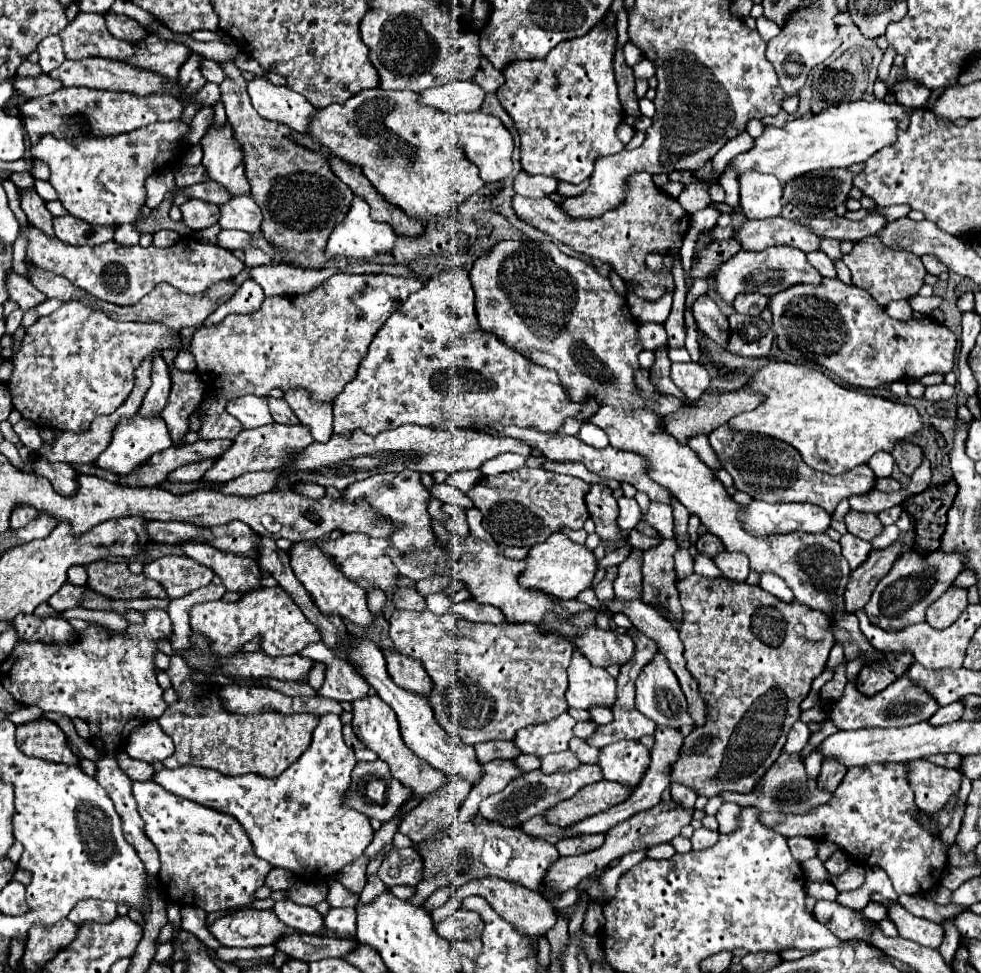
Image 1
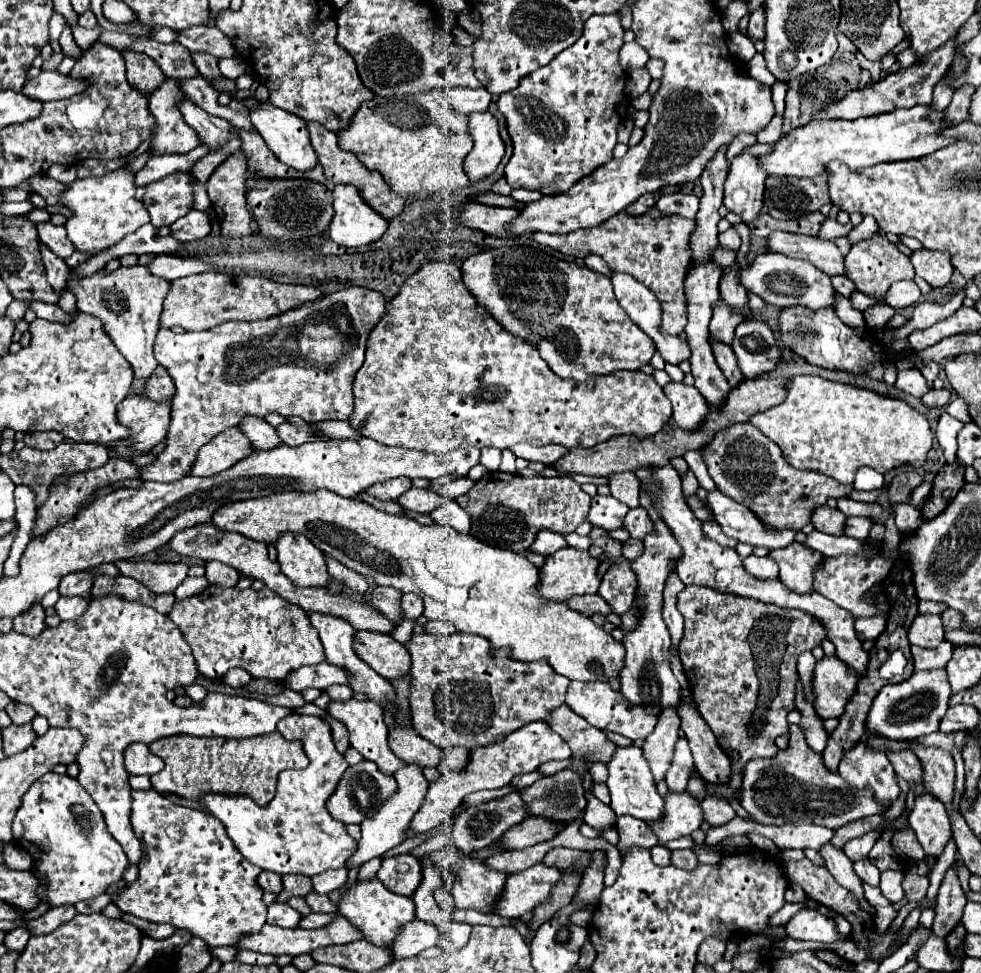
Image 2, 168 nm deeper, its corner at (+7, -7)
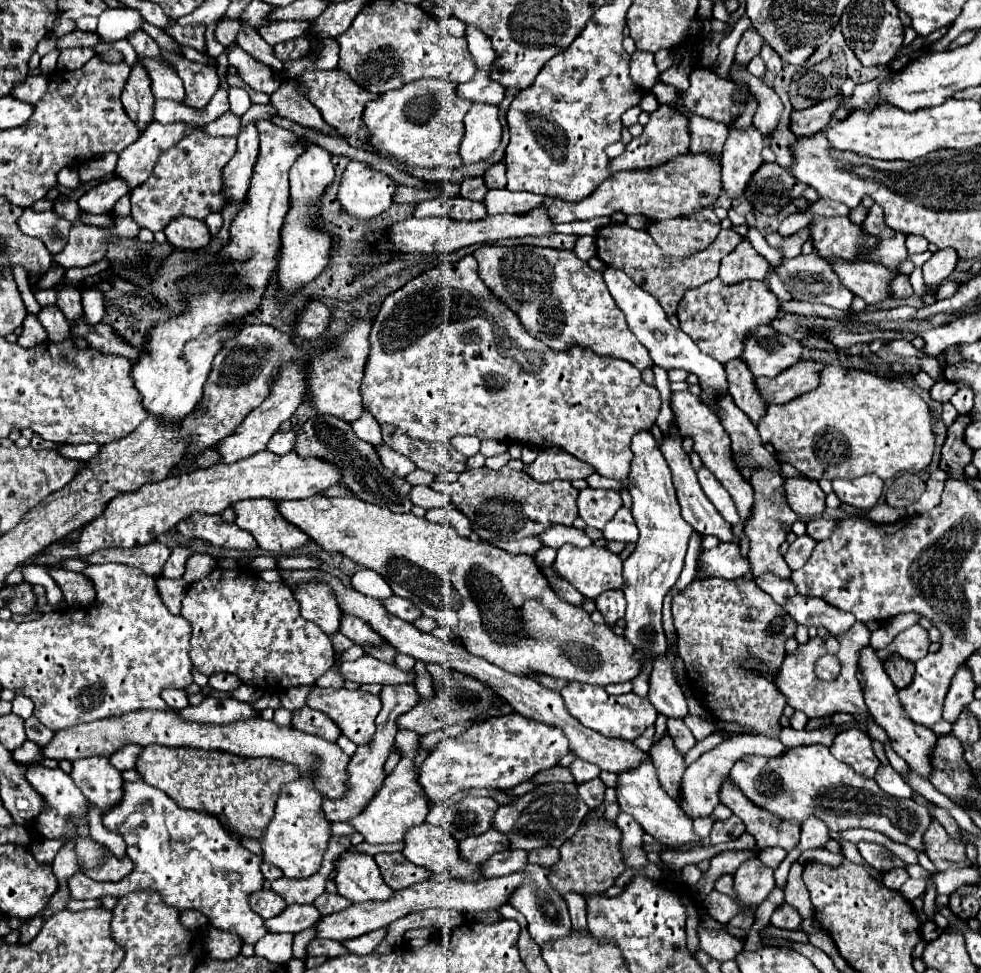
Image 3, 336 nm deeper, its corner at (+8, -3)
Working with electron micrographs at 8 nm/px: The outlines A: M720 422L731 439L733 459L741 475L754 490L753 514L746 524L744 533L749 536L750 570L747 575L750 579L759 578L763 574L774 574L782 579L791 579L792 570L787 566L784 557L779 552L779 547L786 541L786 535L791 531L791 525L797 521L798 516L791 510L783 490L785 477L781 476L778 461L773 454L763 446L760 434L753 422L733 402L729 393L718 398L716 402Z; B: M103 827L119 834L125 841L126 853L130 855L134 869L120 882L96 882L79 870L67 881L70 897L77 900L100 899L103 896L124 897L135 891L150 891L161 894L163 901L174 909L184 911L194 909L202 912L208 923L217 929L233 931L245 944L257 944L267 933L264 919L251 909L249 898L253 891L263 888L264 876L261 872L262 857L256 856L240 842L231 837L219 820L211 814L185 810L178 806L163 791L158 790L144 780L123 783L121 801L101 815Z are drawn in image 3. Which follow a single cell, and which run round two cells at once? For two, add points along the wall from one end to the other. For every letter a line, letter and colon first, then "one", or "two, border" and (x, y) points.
A: one
B: one

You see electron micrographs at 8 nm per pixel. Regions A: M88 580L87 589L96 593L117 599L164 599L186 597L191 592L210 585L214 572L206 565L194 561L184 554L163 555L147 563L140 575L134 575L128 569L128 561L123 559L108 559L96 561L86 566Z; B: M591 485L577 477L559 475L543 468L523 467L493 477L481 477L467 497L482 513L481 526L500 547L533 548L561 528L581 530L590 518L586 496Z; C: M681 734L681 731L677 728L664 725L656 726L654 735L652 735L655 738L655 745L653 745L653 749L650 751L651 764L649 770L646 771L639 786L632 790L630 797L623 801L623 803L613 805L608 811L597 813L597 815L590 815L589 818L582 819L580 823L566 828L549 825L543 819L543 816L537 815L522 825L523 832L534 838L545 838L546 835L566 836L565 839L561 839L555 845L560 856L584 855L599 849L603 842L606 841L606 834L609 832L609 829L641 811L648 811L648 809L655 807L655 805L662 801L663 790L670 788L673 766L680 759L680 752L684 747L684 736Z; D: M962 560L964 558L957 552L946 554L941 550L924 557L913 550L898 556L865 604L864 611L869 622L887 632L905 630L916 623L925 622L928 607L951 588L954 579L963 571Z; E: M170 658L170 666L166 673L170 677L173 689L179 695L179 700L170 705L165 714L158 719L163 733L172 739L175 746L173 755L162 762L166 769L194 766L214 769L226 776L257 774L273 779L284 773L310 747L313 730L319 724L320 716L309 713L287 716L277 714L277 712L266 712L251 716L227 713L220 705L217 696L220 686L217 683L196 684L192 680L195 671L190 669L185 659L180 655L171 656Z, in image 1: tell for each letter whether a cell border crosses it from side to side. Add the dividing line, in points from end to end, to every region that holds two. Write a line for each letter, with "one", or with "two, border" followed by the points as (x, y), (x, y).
A: two, border (142, 573), (156, 580), (168, 597)
B: one
C: two, border (605, 834), (603, 832), (580, 833), (566, 837)
D: one
E: one

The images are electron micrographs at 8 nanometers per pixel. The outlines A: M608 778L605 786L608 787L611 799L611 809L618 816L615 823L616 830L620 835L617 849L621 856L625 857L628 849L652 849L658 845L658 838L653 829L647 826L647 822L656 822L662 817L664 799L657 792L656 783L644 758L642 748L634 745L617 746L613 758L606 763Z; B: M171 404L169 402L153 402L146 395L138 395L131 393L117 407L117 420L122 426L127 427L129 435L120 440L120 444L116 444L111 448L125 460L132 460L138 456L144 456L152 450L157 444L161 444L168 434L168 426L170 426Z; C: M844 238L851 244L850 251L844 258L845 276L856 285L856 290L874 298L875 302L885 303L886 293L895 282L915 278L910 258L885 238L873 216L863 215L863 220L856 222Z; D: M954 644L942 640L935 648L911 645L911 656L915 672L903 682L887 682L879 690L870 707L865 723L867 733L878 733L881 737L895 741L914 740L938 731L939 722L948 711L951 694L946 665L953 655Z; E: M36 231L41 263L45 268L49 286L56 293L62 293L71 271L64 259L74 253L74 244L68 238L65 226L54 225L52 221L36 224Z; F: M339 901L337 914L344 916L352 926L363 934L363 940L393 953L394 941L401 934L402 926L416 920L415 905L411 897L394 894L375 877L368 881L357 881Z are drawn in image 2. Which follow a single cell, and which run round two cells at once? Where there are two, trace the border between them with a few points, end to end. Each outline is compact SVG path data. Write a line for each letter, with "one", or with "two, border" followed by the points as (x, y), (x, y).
A: two, border (618, 817), (622, 814), (629, 814), (633, 817), (638, 817), (646, 823)
B: one
C: two, border (881, 233), (866, 239), (851, 245)
D: two, border (944, 669), (929, 670), (915, 671)
E: two, border (39, 241), (45, 243), (63, 259)
F: one

